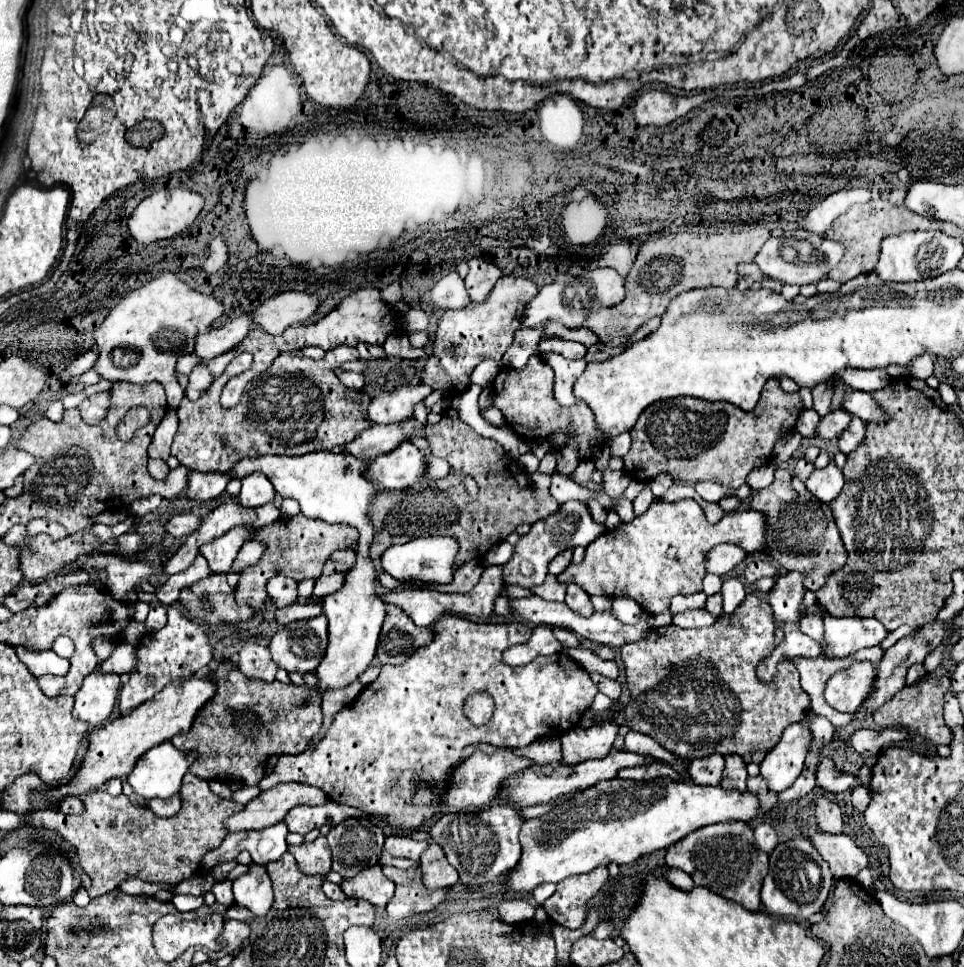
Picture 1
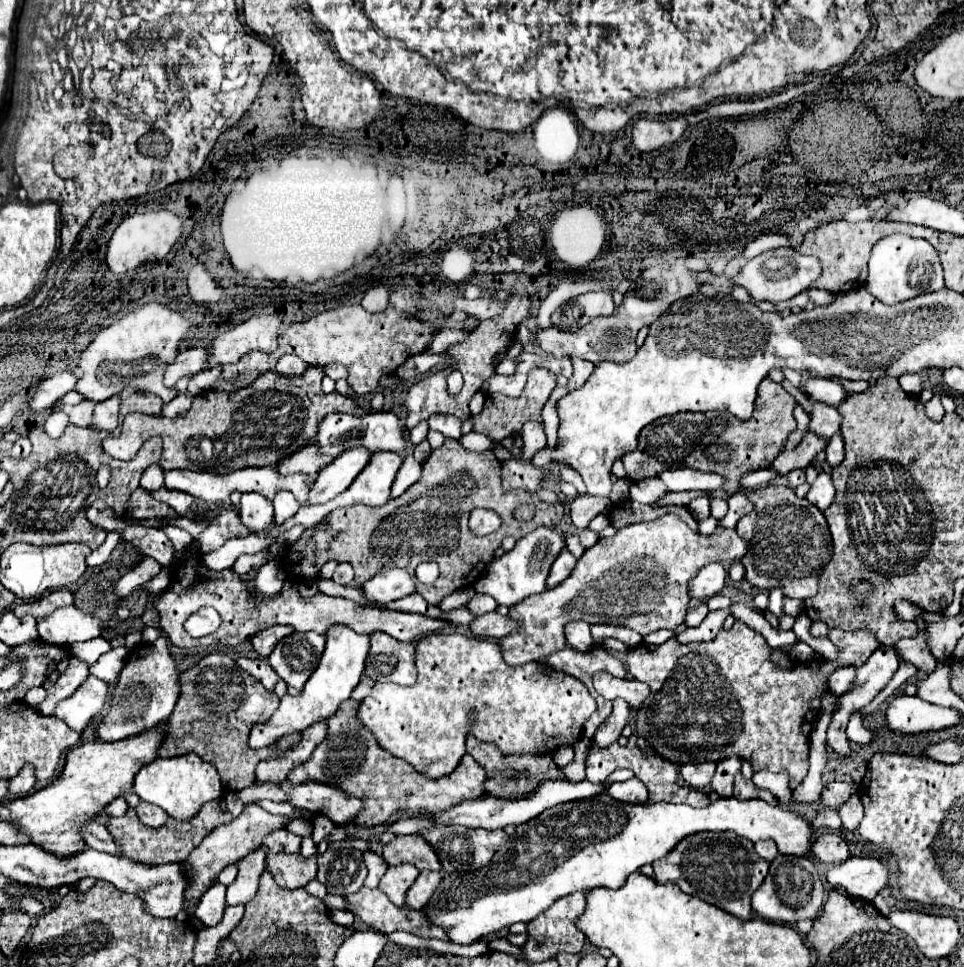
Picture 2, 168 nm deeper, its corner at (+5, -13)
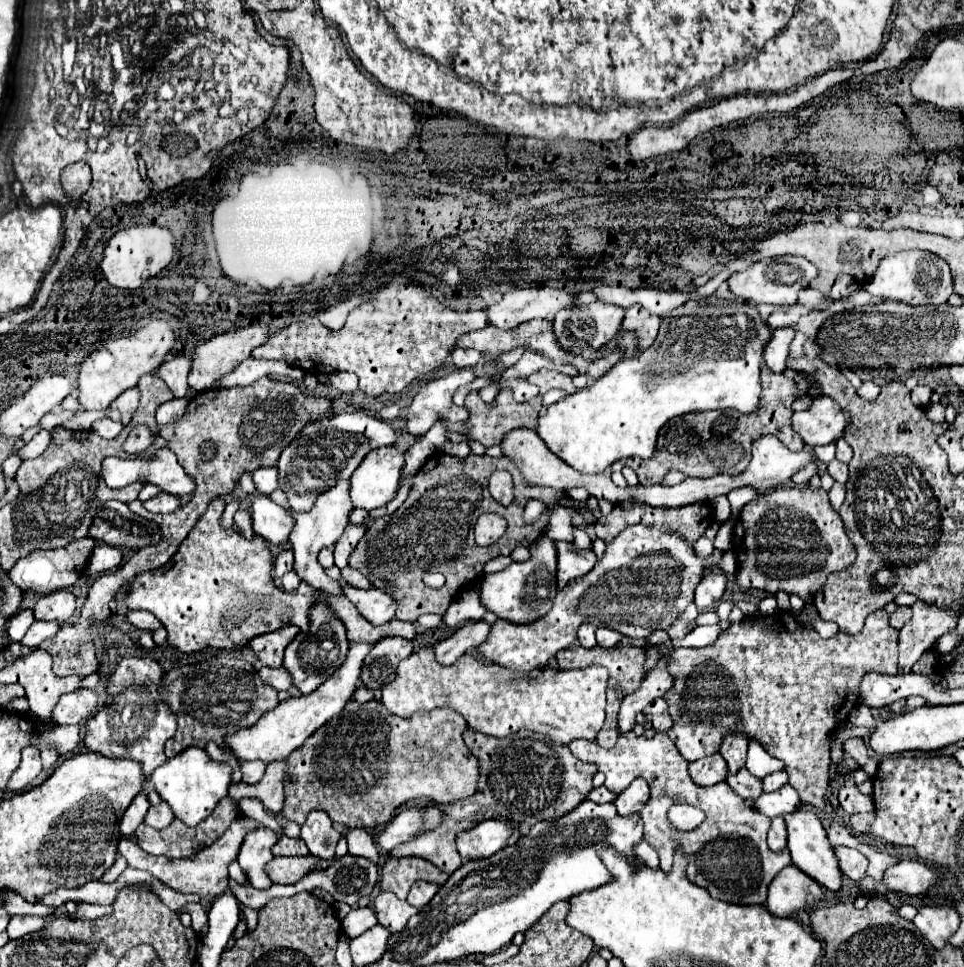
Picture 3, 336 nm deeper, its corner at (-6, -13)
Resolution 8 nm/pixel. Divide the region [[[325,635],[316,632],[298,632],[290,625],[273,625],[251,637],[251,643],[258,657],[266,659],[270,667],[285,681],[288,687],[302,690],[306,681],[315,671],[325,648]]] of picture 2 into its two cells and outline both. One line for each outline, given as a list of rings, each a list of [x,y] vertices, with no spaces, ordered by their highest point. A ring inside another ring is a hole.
[[[273,625],[258,632],[257,635],[251,637],[251,643],[254,650],[257,651],[258,657],[262,659],[268,658],[271,651],[273,651],[276,644],[278,644],[281,639],[286,638],[287,635],[295,632],[294,627],[290,625]]]
[[[295,631],[281,639],[266,660],[288,687],[302,690],[320,662],[325,641],[325,635]]]

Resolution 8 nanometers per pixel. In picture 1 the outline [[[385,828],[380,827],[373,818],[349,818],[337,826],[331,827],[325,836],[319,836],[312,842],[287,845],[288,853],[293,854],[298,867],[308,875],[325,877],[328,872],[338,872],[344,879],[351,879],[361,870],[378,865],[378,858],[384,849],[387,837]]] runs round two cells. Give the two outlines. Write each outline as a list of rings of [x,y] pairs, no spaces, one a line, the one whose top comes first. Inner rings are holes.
[[[349,818],[337,826],[331,827],[326,835],[331,847],[331,871],[338,872],[344,879],[351,879],[361,870],[378,865],[378,858],[384,849],[387,837],[385,828],[380,827],[373,818]]]
[[[323,835],[312,842],[289,844],[287,850],[305,874],[325,877],[331,871],[331,847]]]

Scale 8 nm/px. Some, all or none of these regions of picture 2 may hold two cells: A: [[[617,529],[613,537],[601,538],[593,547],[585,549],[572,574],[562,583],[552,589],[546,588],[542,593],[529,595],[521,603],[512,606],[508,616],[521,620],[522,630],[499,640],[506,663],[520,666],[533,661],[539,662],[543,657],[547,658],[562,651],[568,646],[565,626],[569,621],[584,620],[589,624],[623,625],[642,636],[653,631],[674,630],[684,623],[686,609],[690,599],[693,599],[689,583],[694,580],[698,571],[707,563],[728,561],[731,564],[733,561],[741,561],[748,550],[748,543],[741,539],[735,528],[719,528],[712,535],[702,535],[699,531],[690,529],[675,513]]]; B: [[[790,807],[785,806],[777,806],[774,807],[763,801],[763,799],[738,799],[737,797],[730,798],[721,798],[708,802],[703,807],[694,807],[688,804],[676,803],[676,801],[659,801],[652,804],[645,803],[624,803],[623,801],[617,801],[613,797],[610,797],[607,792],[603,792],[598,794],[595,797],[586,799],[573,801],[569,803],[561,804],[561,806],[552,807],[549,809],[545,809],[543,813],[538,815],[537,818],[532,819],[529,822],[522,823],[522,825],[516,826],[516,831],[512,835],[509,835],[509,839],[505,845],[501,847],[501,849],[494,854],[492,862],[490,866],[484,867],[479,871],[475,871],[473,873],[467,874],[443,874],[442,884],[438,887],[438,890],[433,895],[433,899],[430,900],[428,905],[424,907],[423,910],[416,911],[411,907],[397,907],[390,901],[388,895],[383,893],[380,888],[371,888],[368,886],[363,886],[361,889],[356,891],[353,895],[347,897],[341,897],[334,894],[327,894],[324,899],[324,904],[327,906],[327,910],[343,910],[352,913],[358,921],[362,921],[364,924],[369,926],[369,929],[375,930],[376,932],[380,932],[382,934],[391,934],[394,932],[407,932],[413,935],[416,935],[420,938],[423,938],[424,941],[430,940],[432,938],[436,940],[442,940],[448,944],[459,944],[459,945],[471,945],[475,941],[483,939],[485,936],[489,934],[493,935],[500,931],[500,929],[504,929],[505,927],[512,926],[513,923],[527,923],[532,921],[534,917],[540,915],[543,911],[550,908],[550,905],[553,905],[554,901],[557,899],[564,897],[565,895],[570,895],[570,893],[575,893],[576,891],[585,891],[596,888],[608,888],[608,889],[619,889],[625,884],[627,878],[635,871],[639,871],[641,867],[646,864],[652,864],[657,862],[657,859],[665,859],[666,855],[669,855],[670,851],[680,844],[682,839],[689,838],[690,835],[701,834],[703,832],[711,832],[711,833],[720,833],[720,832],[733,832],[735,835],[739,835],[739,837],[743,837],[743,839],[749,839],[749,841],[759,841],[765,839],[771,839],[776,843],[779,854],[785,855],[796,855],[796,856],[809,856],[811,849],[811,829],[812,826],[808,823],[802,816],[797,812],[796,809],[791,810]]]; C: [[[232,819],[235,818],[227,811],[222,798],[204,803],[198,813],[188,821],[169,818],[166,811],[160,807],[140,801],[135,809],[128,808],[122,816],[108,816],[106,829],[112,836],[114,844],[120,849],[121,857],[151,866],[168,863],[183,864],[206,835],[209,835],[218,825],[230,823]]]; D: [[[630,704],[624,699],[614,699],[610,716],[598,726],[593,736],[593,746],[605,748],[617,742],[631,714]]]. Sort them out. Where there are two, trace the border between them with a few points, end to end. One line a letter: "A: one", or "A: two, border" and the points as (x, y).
A: one
B: two, border (423, 910), (422, 912), (432, 922), (437, 923), (447, 932), (447, 936), (453, 943)
C: two, border (135, 809), (137, 818), (147, 826), (159, 827), (169, 818)
D: one

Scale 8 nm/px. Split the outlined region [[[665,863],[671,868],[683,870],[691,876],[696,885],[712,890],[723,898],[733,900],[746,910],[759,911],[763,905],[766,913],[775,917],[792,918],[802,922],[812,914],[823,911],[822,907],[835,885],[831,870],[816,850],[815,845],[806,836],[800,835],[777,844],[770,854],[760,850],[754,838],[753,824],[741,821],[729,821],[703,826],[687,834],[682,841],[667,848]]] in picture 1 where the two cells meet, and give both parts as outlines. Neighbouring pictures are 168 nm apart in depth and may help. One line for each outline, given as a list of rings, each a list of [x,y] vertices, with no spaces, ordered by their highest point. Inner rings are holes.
[[[729,821],[703,826],[667,848],[666,852],[666,865],[683,870],[696,885],[733,900],[746,910],[756,912],[761,908],[760,891],[769,871],[769,859],[755,841],[753,824]]]
[[[800,835],[777,844],[768,854],[769,871],[760,891],[761,903],[766,913],[775,917],[792,918],[802,922],[812,914],[823,911],[822,907],[835,885],[831,870],[806,836]]]

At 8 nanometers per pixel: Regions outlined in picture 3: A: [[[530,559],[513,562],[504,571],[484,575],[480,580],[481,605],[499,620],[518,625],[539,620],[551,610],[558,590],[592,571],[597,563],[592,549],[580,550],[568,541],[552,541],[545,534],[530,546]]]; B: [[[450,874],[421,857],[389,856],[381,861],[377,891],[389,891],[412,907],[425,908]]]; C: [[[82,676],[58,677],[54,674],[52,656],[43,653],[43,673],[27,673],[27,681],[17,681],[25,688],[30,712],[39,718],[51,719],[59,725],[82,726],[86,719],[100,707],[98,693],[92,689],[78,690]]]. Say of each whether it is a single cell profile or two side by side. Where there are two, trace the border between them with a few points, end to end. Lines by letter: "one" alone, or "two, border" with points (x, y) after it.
A: two, border (553, 541), (553, 549), (556, 554), (555, 581), (558, 589)
B: two, border (438, 886), (433, 881), (418, 879), (409, 888), (406, 899)
C: two, border (77, 690), (75, 689), (63, 694), (56, 701), (52, 707), (51, 718)

